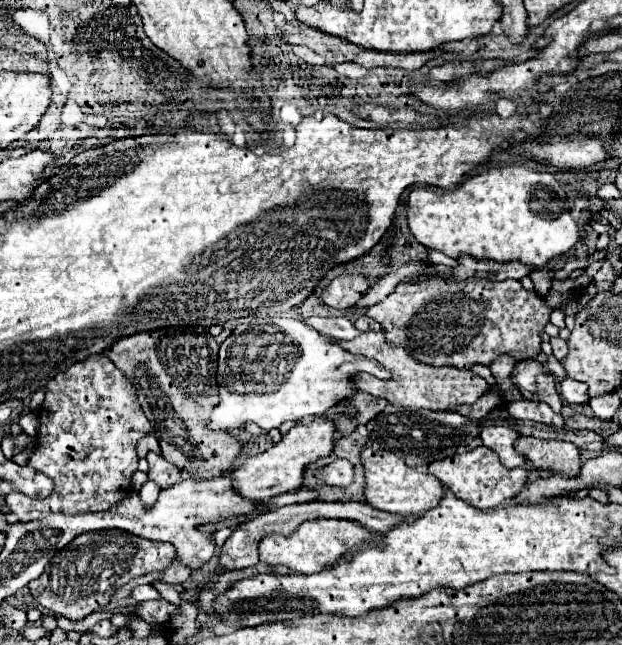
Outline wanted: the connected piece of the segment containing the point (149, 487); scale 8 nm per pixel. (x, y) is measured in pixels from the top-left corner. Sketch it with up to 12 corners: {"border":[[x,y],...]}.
{"border":[[152,480],[140,488],[142,502],[150,504],[158,498],[158,484]]}

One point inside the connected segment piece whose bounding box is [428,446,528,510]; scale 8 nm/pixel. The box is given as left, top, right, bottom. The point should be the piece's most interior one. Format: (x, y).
(477, 477)

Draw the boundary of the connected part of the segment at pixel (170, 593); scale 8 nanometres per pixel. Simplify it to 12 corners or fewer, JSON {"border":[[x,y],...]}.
{"border":[[158,578],[152,586],[162,598],[180,606],[180,592],[168,582]]}

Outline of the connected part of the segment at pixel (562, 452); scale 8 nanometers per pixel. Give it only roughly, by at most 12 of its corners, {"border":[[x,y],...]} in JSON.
{"border":[[520,436],[532,468],[580,474],[580,450],[566,440]]}

